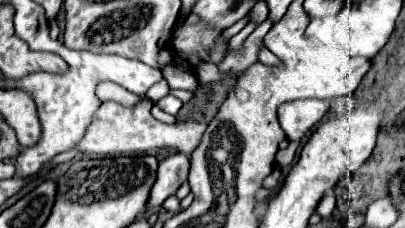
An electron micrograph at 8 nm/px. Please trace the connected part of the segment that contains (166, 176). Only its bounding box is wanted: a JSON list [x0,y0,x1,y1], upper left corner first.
[148,153,190,209]

